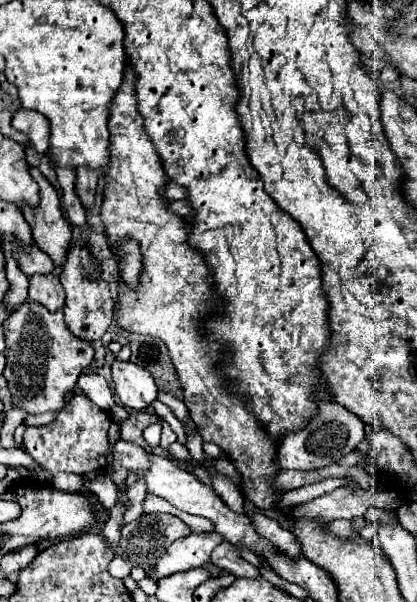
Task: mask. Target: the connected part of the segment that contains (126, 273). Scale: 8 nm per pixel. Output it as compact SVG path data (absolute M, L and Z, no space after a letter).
M122 239L110 245L112 253L118 261L120 277L122 281L136 289L140 285L140 275L142 275L142 251L140 245L134 239Z

